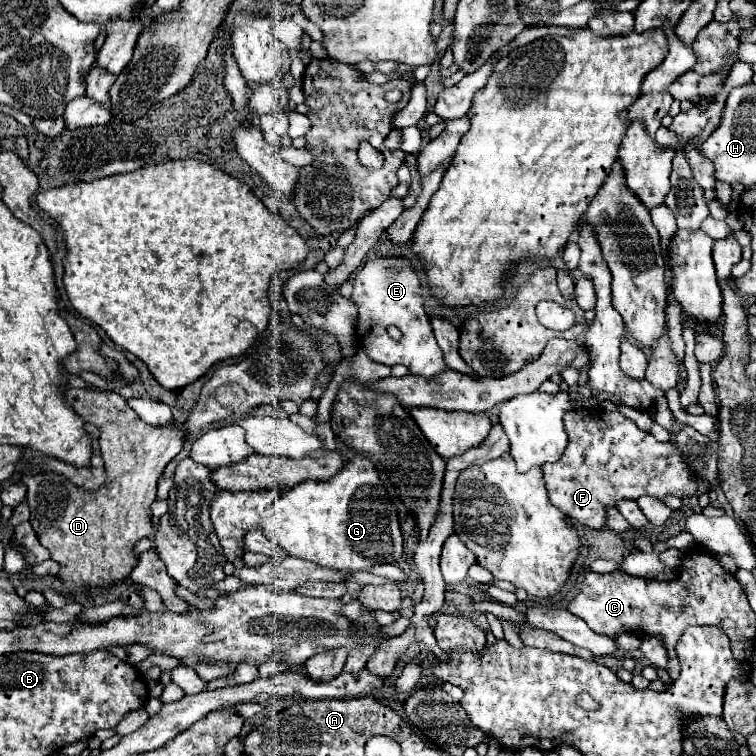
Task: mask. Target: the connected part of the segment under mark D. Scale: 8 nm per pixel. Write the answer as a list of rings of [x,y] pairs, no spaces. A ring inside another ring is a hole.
[[[73,388],[65,392],[65,402],[85,420],[95,422],[95,426],[101,430],[101,456],[105,462],[105,474],[107,480],[97,490],[85,490],[77,488],[71,480],[67,480],[61,474],[47,472],[37,476],[27,476],[23,482],[27,484],[27,502],[31,508],[31,526],[37,532],[41,544],[51,550],[51,558],[61,564],[59,576],[67,582],[75,584],[89,584],[89,586],[111,586],[117,580],[123,580],[129,576],[129,572],[135,568],[137,558],[133,556],[133,546],[137,540],[151,534],[151,502],[155,500],[157,482],[165,470],[165,466],[181,452],[183,448],[183,428],[181,426],[165,426],[165,428],[153,428],[145,424],[133,408],[129,408],[127,398],[119,396],[115,392],[103,392],[103,390],[85,390],[85,388]]]

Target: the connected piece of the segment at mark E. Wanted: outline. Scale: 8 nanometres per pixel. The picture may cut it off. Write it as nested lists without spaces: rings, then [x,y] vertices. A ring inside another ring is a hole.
[[[407,256],[371,258],[357,268],[353,288],[355,290],[351,298],[359,304],[356,336],[359,338],[359,346],[373,362],[385,366],[403,364],[409,368],[411,374],[423,376],[427,380],[447,370],[445,356],[441,354],[441,348],[433,336],[433,328],[423,306],[423,286],[413,258]],[[391,324],[401,330],[403,334],[401,340],[393,340],[387,334],[385,326]]]

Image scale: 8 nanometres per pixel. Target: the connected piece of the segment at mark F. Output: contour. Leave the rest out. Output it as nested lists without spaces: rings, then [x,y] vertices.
[[[577,408],[569,410],[563,418],[565,432],[569,436],[569,444],[563,456],[557,462],[547,462],[541,466],[545,474],[545,484],[549,492],[549,500],[563,510],[569,518],[589,526],[589,528],[603,528],[605,526],[605,504],[615,504],[621,498],[637,500],[643,494],[661,498],[665,494],[673,496],[691,496],[697,490],[695,480],[689,474],[687,464],[683,462],[679,450],[671,442],[657,442],[649,432],[639,430],[629,418],[623,418],[619,412],[605,412],[601,408]]]

